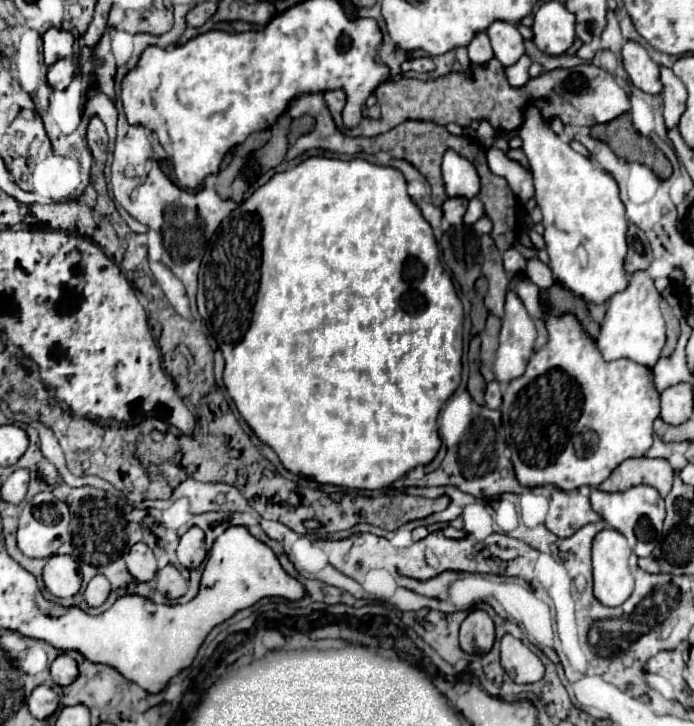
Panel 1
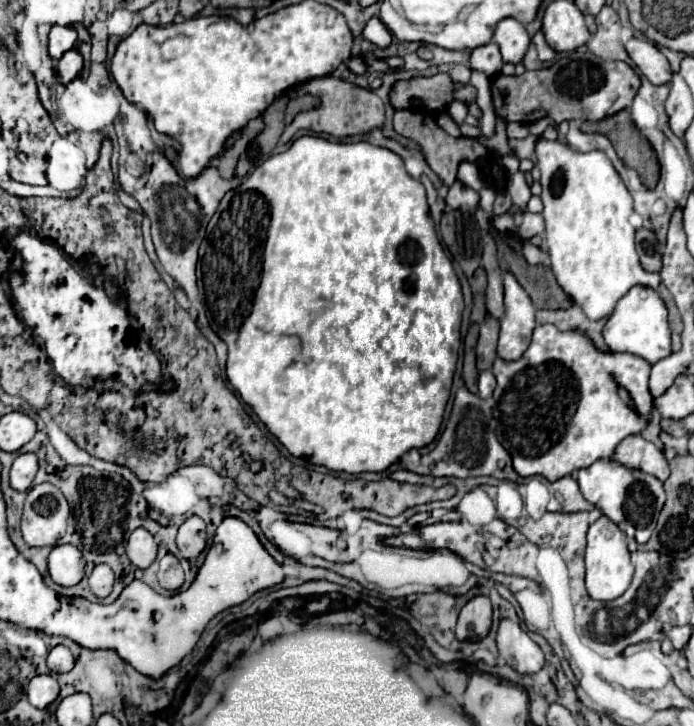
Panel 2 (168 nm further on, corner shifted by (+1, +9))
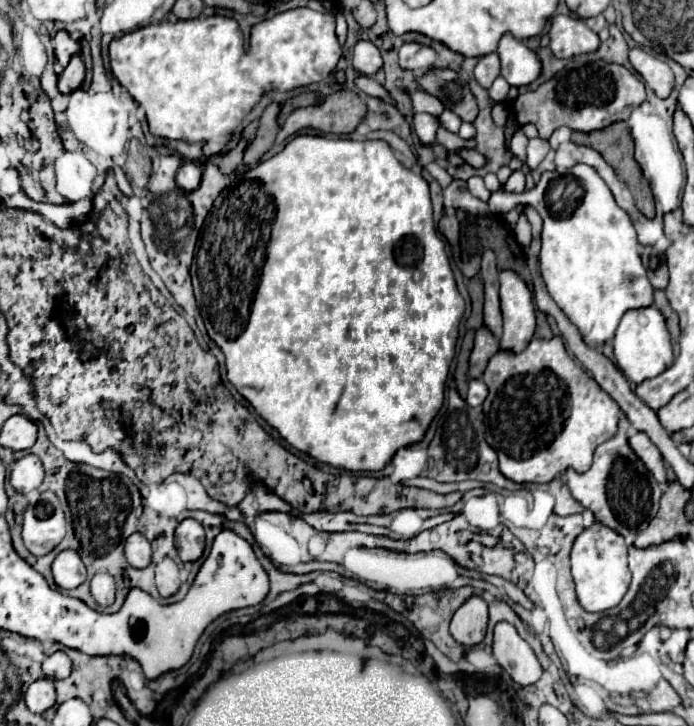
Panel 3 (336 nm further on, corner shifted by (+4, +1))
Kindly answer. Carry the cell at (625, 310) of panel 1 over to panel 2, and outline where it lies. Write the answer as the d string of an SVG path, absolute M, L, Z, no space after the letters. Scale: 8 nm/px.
M634 285L608 315L604 325L604 341L612 351L632 353L648 363L656 363L662 357L670 355L670 327L668 327L668 311L658 293L644 285Z

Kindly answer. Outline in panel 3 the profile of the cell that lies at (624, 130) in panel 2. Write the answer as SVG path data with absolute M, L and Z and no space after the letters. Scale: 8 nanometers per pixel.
M619 121L619 123L615 123L615 125L609 125L607 129L599 129L599 131L595 131L595 133L579 133L579 131L573 131L571 141L577 143L577 145L587 145L587 147L599 151L601 157L615 169L617 177L623 179L625 185L629 187L629 191L633 193L633 199L635 199L635 203L637 203L637 209L639 209L645 217L649 217L649 219L655 217L653 195L651 195L649 183L645 183L645 179L643 179L643 175L641 175L641 169L639 169L637 161L633 159L633 139L631 139L631 135L629 135L629 125L625 123L625 121Z

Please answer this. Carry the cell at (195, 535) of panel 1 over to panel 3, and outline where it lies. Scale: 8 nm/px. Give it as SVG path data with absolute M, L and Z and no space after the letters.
M183 519L175 529L175 547L183 563L197 561L205 549L205 531L199 521Z

